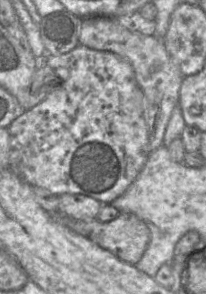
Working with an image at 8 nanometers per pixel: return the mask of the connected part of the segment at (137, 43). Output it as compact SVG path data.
M92 16L82 19L79 45L115 53L132 65L136 81L144 95L143 112L148 127L149 154L164 145L166 128L174 109L178 106L179 91L184 78L169 57L164 39L156 35L133 33L119 24L115 17Z

